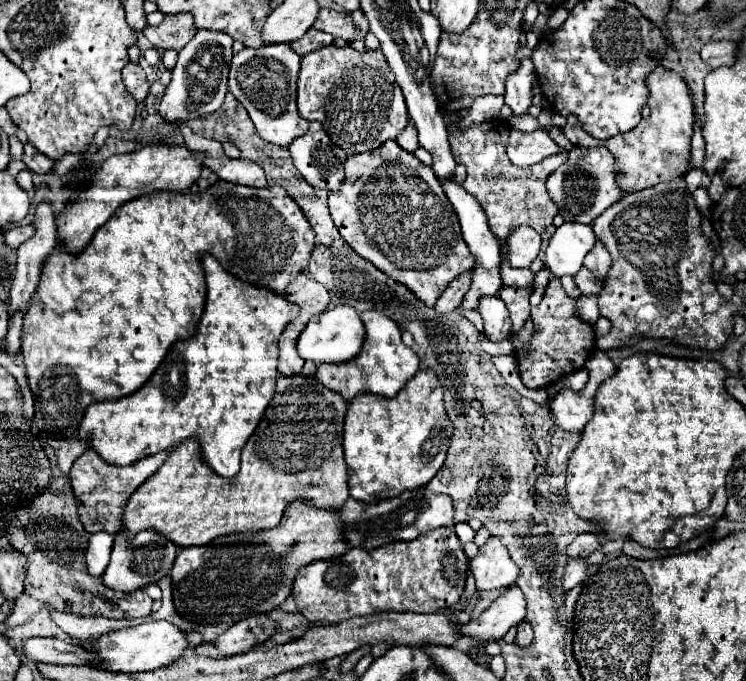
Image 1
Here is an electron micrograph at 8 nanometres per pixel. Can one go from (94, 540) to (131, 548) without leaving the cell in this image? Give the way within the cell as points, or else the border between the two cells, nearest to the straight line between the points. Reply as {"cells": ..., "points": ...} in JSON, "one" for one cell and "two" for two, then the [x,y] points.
{"cells":"two","points":[[101,578],[101,575],[103,575],[103,573],[105,572],[105,569],[107,568],[107,565],[110,561],[110,554],[114,545],[114,536]]}

